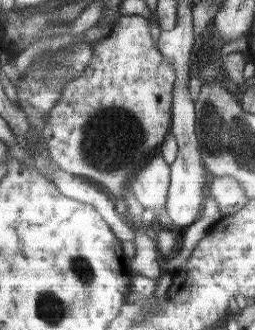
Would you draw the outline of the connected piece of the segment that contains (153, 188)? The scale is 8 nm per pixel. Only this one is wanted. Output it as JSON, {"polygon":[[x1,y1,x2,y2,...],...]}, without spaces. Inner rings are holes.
{"polygon":[[159,150,154,159,144,167,144,171,132,183,133,191,139,202,156,212,160,221,168,229,180,234,184,229,179,227,168,214,171,188,173,185,173,167,164,159]]}

